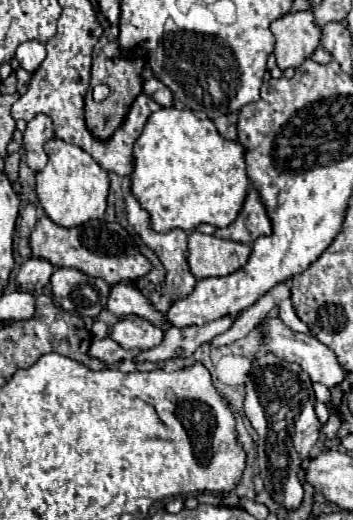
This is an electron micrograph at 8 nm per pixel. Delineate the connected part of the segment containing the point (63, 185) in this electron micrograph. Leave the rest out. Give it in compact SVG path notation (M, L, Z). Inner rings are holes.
M59 138L49 140L45 150L49 154L49 162L41 172L37 172L35 188L45 214L63 228L73 228L87 220L103 218L109 194L109 172L101 170L101 166L79 146L67 144Z

